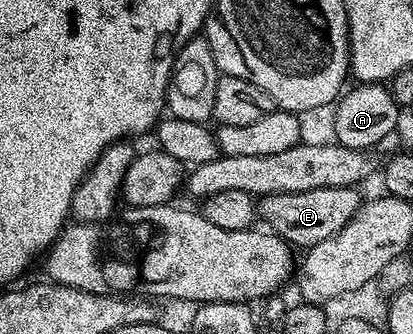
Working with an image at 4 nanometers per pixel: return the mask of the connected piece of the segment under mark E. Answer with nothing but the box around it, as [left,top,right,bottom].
[259,185,363,247]

